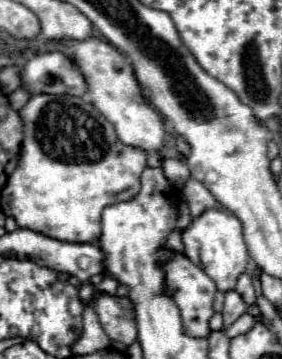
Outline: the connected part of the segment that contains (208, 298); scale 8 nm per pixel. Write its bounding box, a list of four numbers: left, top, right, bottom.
[164,252,216,338]

